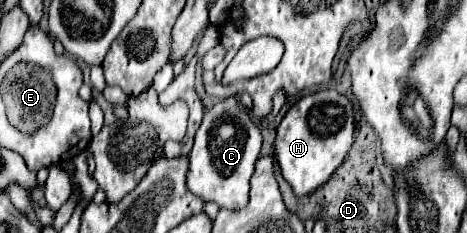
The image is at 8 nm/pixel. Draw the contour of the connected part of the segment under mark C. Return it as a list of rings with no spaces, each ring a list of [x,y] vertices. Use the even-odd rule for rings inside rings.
[[[229,97],[205,109],[203,123],[197,129],[195,145],[191,149],[189,189],[203,201],[213,201],[225,209],[243,209],[249,201],[249,179],[255,161],[259,159],[261,131],[251,121],[249,111],[239,97]]]

